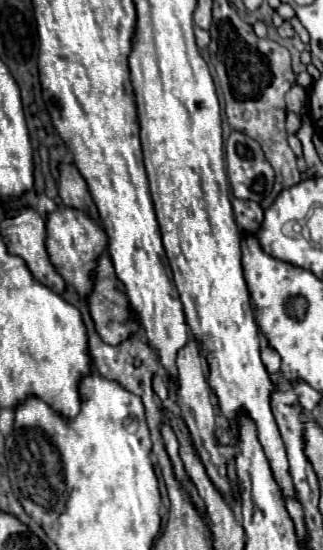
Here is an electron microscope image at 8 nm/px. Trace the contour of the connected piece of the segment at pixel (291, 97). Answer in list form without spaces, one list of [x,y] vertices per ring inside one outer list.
[[[293,85],[293,87],[289,89],[289,93],[285,95],[285,101],[287,101],[287,109],[289,109],[289,111],[301,113],[303,103],[307,101],[307,91],[305,91],[301,85]]]

